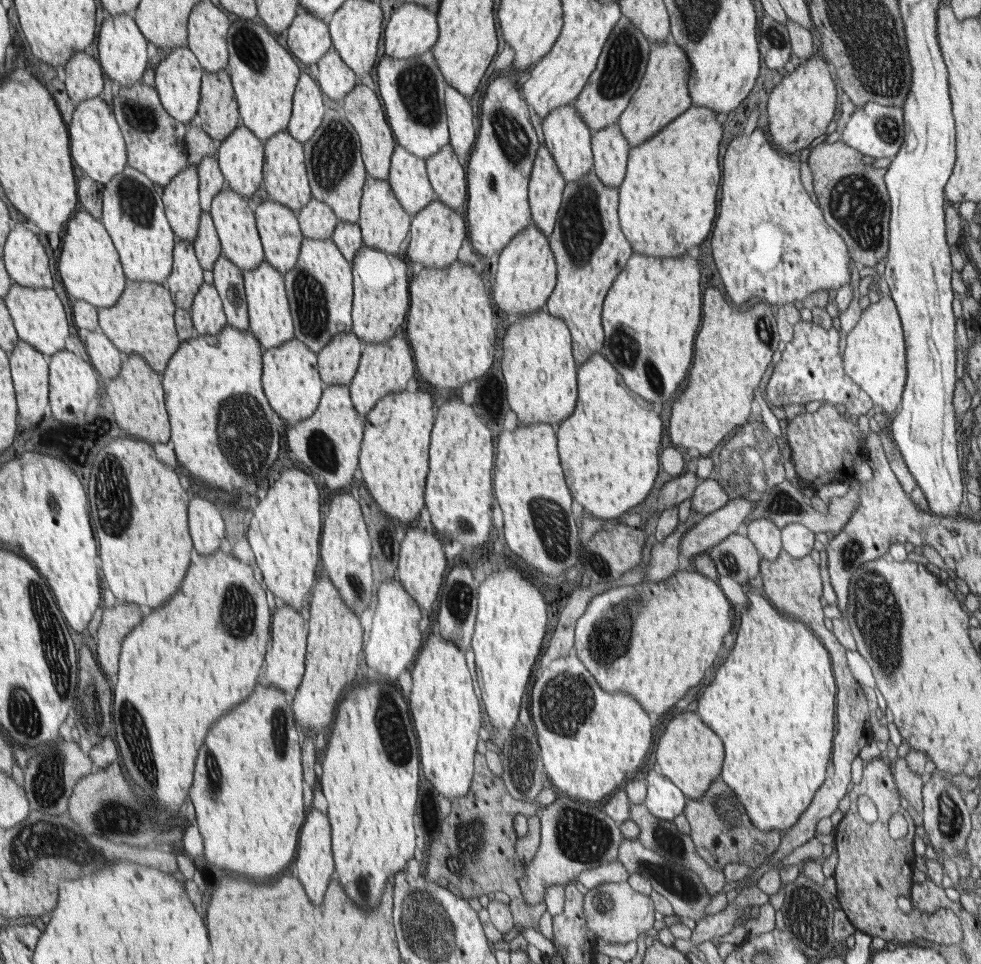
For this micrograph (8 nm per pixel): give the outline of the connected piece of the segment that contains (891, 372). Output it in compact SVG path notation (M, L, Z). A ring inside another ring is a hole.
M890 292L882 294L878 302L870 303L862 311L858 324L846 336L842 366L860 390L868 394L874 405L882 406L885 413L893 415L897 412L907 381L907 359L903 328Z

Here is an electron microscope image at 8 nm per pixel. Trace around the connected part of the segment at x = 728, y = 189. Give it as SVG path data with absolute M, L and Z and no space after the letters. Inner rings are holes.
M761 124L754 129L751 134L743 134L734 137L727 147L722 162L722 166L724 166L723 193L720 194L719 217L716 219L716 226L712 231L712 239L710 242L716 268L722 277L724 288L726 288L727 298L738 306L746 306L752 302L759 301L764 301L771 305L782 306L782 304L793 303L796 302L796 300L803 301L810 293L821 290L829 291L832 290L832 288L839 290L842 285L850 283L851 272L848 267L850 254L845 240L827 222L824 222L825 218L822 209L810 199L810 194L808 194L800 179L800 162L796 156L784 155L766 136L767 130L763 124Z

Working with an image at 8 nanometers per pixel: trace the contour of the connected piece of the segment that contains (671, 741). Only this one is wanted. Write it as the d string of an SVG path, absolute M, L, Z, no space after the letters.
M683 712L668 722L656 748L656 764L662 769L662 774L672 779L688 798L698 799L704 796L712 781L723 770L726 747L723 739L710 728L697 712Z

